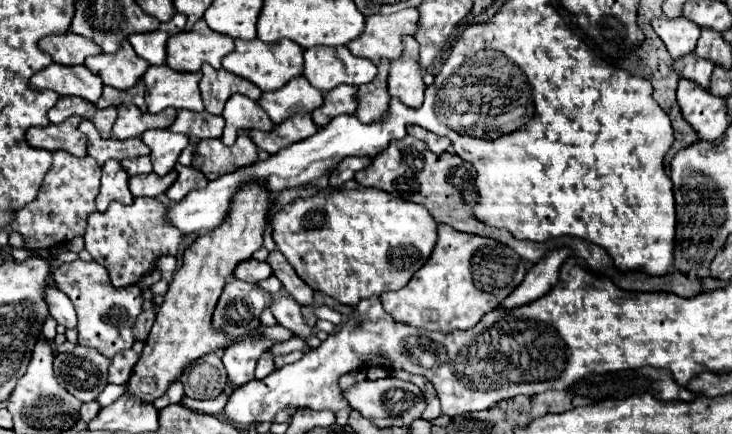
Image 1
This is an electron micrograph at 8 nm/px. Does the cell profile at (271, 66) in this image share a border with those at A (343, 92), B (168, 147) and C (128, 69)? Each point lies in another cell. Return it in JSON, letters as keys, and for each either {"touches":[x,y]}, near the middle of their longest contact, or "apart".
{"A":"apart","B":"apart","C":"apart"}

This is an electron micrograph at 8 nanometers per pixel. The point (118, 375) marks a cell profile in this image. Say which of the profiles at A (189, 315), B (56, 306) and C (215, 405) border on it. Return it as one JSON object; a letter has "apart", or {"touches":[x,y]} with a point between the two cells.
{"A":{"touches":[132,369]},"B":"apart","C":"apart"}

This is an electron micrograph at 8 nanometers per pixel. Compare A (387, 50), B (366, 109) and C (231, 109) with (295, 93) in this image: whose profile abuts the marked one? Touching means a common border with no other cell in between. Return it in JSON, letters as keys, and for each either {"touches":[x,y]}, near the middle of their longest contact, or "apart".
{"A":"apart","B":"apart","C":{"touches":[266,113]}}

